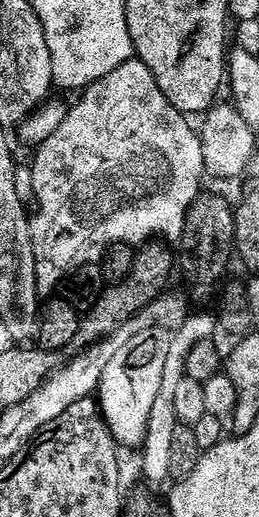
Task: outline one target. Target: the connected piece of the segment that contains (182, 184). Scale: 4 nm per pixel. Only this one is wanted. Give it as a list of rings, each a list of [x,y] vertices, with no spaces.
[[[138,58],[127,60],[118,70],[106,74],[98,82],[94,82],[89,88],[83,89],[80,101],[74,103],[68,109],[68,117],[35,149],[36,161],[30,164],[34,174],[34,204],[43,206],[44,216],[31,217],[32,241],[34,242],[34,262],[36,263],[36,277],[38,278],[38,290],[41,297],[48,298],[59,289],[60,283],[71,274],[87,264],[100,264],[103,261],[104,253],[112,244],[130,244],[133,246],[143,245],[153,238],[163,238],[168,242],[179,242],[182,238],[182,230],[186,226],[186,218],[190,206],[200,197],[202,185],[200,183],[206,180],[204,170],[204,159],[202,158],[202,142],[200,133],[195,127],[188,125],[189,117],[183,112],[179,112],[162,94],[154,74],[150,74],[148,67]]]

